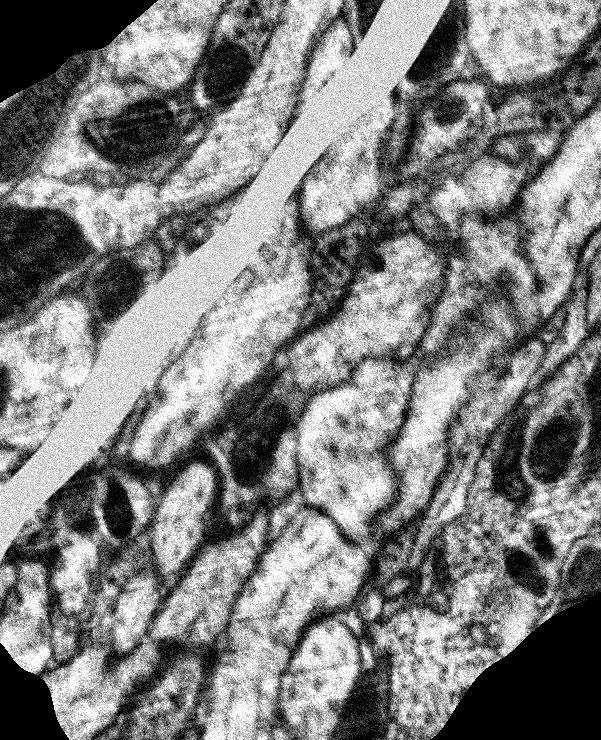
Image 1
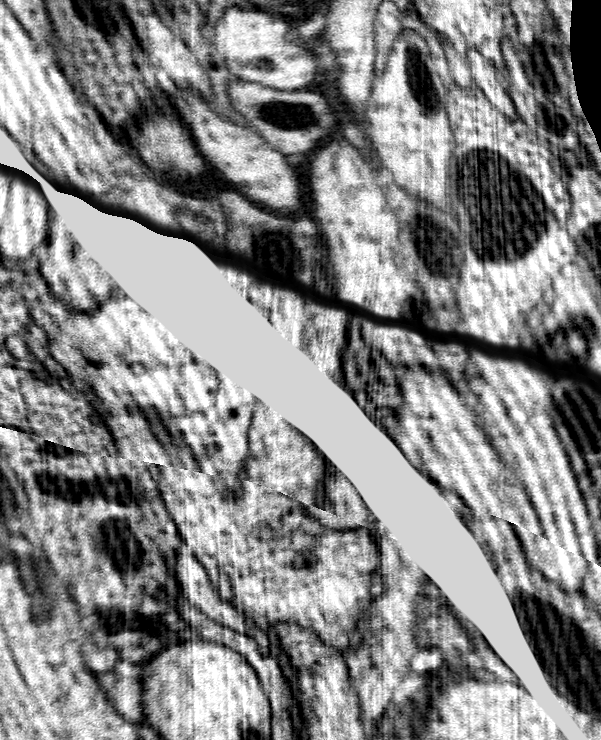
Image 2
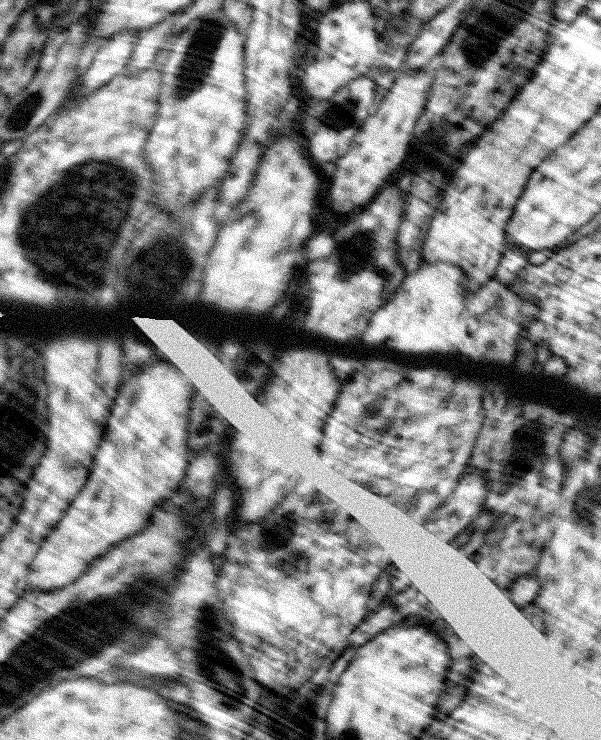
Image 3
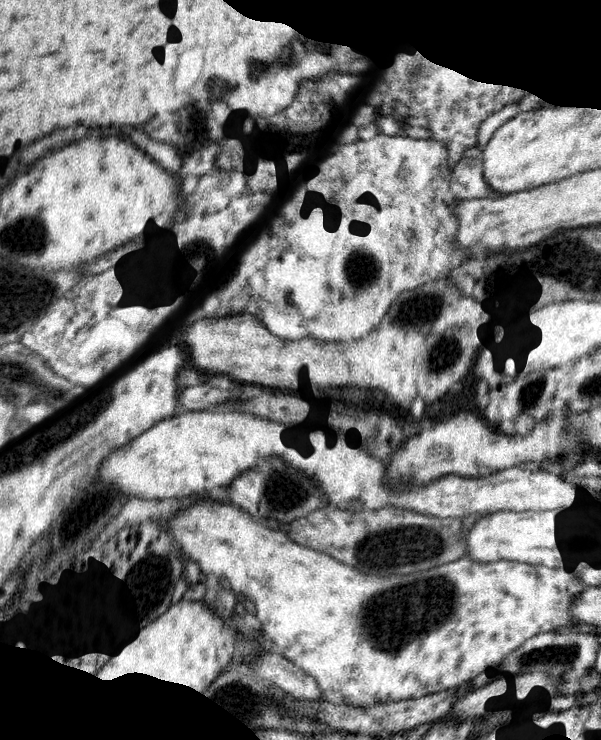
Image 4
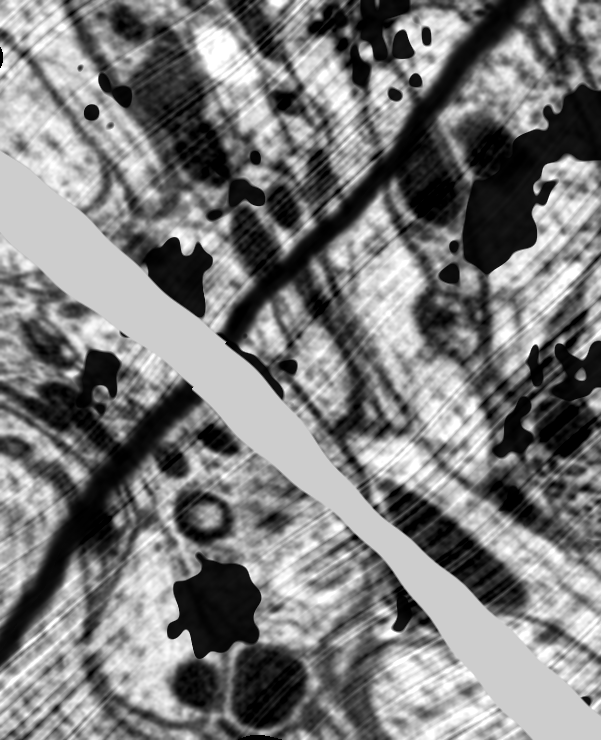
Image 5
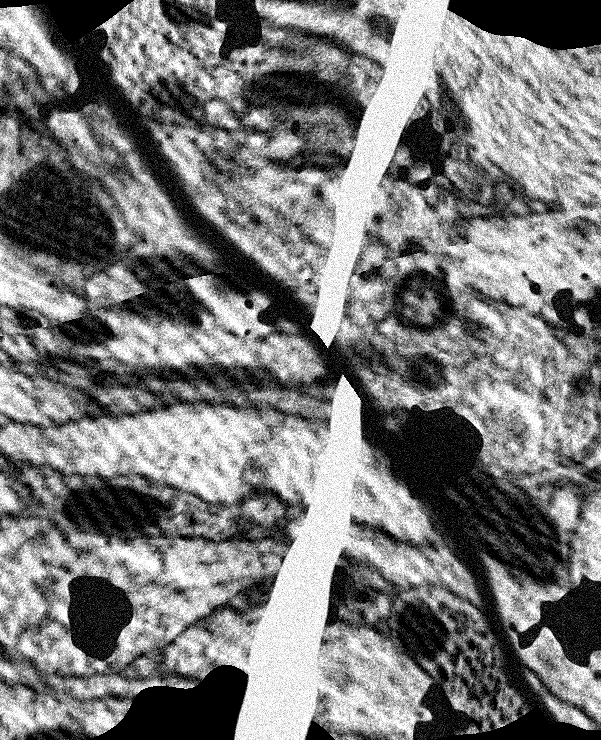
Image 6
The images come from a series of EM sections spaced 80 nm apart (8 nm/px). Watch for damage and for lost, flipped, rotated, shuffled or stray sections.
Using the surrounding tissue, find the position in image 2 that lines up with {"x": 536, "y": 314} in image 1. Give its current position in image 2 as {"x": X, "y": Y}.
{"x": 252, "y": 596}

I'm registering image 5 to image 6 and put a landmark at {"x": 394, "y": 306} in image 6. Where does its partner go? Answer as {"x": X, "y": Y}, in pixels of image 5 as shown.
{"x": 210, "y": 495}

